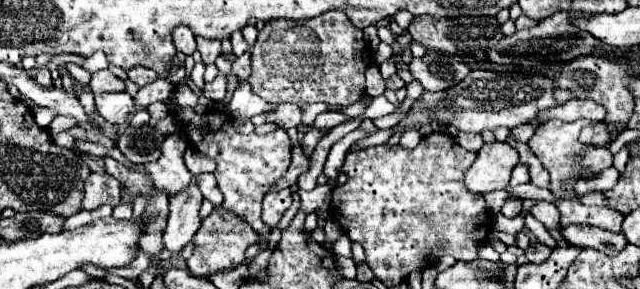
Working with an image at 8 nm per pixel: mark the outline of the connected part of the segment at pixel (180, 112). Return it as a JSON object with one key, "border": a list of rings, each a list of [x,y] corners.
{"border":[[[176,106],[174,116],[180,118],[178,122],[182,124],[182,132],[186,134],[190,146],[216,162],[214,176],[220,192],[224,194],[222,206],[228,212],[244,218],[244,222],[248,222],[258,232],[260,240],[268,240],[270,226],[262,222],[260,210],[264,194],[284,176],[290,166],[290,138],[286,130],[276,130],[266,136],[242,136],[236,132],[236,128],[232,128],[228,114],[198,114],[194,108]]]}

